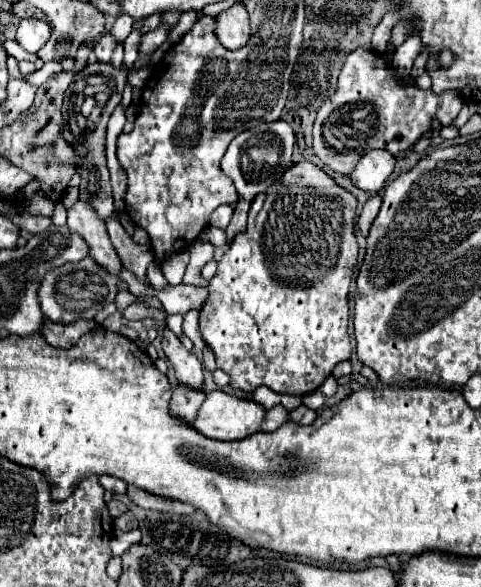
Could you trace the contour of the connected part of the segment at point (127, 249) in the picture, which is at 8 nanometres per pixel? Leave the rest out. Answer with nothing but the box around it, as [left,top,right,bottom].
[107,217,153,285]

